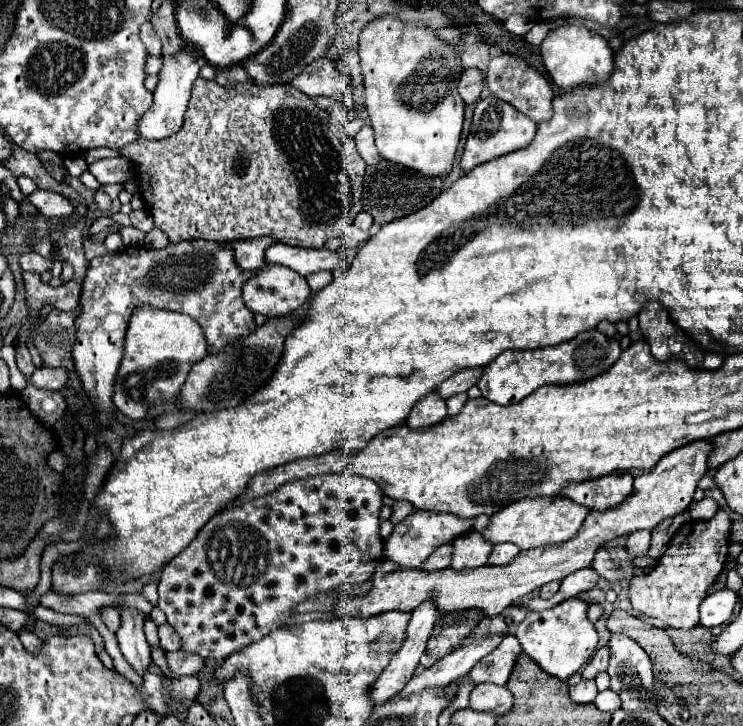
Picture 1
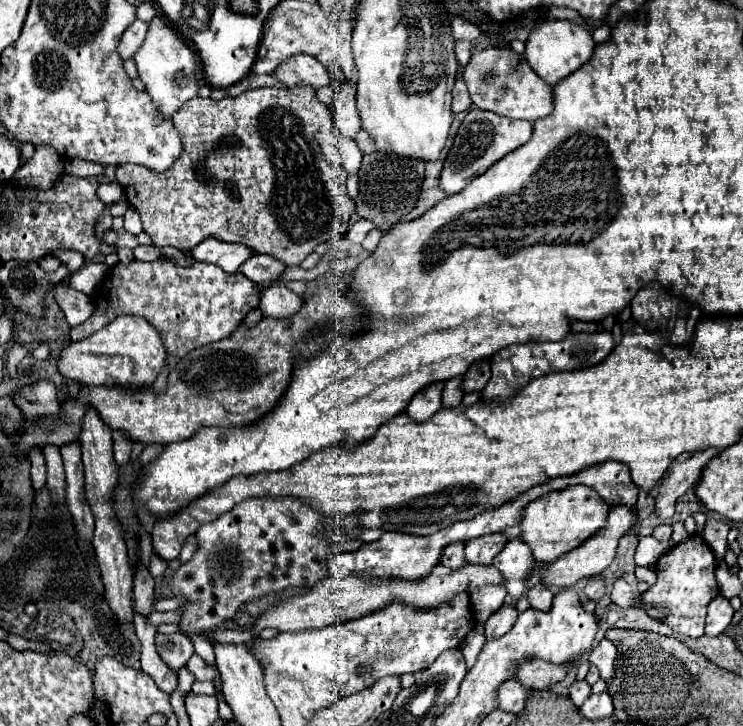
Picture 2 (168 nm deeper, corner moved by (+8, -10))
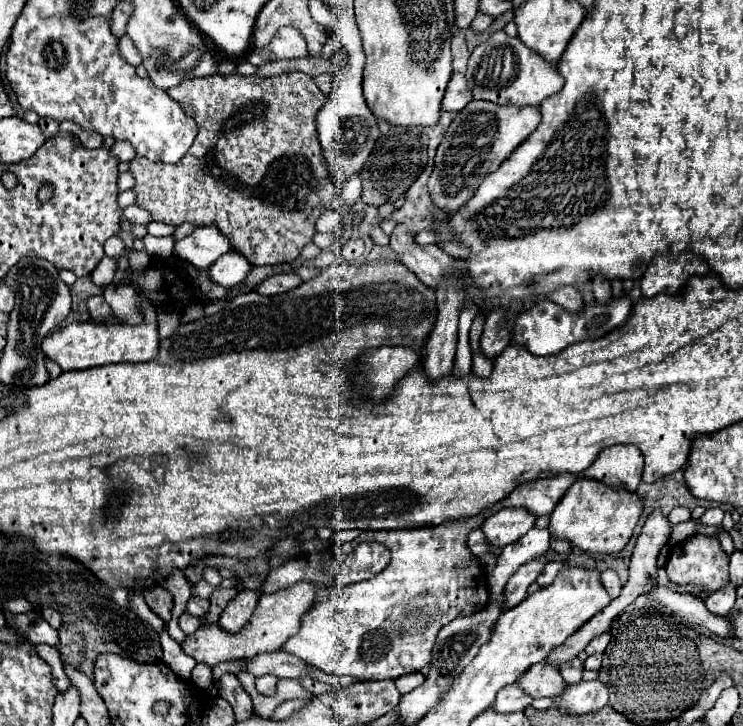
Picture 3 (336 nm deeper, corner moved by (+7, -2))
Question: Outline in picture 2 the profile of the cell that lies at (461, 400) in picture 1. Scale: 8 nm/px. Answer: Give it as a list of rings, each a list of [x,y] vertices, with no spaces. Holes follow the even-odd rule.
[[[452,378],[446,382],[444,386],[444,392],[442,392],[442,406],[460,406],[462,402],[462,396],[464,396],[464,390],[462,390],[462,378]]]

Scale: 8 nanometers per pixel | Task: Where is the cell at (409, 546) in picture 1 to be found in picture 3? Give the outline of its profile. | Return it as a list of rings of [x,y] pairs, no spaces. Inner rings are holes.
[[[609,446],[595,458],[593,466],[581,474],[553,474],[549,478],[537,478],[537,482],[523,482],[513,494],[509,494],[509,498],[497,502],[497,506],[489,506],[489,510],[481,510],[477,518],[445,522],[445,526],[397,530],[395,534],[389,534],[387,530],[365,532],[361,540],[367,538],[385,544],[391,552],[391,562],[383,572],[363,582],[347,586],[335,584],[339,566],[347,556],[347,544],[329,546],[323,552],[287,560],[269,572],[263,592],[289,588],[301,580],[317,580],[321,592],[311,612],[303,616],[299,632],[283,644],[283,650],[327,674],[353,676],[363,682],[385,678],[395,680],[403,674],[421,670],[431,662],[431,648],[437,632],[461,614],[475,614],[487,602],[487,576],[477,564],[477,558],[465,546],[471,530],[479,528],[487,516],[503,508],[535,508],[537,516],[545,516],[553,512],[557,500],[561,500],[565,490],[577,478],[593,478],[607,486],[635,492],[641,482],[643,462],[645,460],[635,446]]]

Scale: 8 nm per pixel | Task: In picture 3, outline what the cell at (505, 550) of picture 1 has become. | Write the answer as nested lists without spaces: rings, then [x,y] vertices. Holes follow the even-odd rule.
[[[531,528],[525,536],[521,536],[517,542],[505,546],[497,558],[497,566],[489,576],[489,604],[497,600],[507,584],[507,580],[525,564],[531,560],[537,560],[545,556],[551,548],[549,532]]]

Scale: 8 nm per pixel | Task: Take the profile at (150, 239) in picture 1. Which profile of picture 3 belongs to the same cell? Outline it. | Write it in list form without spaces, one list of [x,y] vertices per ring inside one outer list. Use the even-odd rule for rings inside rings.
[[[103,256],[101,262],[97,264],[97,268],[93,270],[91,274],[91,280],[95,286],[99,288],[105,288],[113,282],[115,278],[115,272],[117,272],[117,258],[109,258],[109,256]]]

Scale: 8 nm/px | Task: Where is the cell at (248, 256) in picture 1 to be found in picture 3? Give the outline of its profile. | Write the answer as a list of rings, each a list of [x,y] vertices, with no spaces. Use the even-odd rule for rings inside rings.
[[[199,226],[189,236],[175,244],[173,254],[193,264],[195,268],[209,268],[217,258],[231,252],[231,242],[217,230],[217,226]]]

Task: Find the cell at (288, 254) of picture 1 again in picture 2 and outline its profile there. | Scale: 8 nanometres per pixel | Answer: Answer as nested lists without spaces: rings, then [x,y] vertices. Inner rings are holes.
[[[254,254],[252,258],[248,258],[248,262],[240,266],[238,272],[256,284],[262,284],[262,282],[276,280],[284,272],[284,268],[286,266],[282,262],[276,262],[276,258],[270,258],[266,254],[264,256]]]

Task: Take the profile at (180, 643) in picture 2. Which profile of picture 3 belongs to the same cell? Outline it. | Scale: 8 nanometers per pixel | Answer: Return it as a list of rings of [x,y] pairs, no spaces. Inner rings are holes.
[[[183,612],[181,616],[179,616],[179,628],[185,632],[185,634],[195,634],[197,632],[197,628],[199,628],[199,618],[195,618],[195,616],[191,616],[191,614],[187,614],[187,612]]]

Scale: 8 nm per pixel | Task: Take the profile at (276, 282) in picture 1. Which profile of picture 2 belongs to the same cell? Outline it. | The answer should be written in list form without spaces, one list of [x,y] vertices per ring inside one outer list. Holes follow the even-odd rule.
[[[270,286],[260,296],[260,308],[264,310],[264,316],[292,316],[296,310],[300,310],[300,306],[302,298],[286,286]]]

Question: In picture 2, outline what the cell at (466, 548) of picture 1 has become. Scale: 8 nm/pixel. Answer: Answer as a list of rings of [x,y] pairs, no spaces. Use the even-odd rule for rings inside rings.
[[[502,532],[472,538],[466,542],[466,560],[468,560],[468,564],[488,566],[488,564],[492,564],[494,556],[502,552],[504,544],[508,544],[508,538]]]

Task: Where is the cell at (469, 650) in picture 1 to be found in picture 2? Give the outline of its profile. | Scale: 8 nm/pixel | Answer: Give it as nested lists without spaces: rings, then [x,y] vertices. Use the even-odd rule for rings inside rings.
[[[514,604],[500,606],[488,620],[486,620],[486,640],[494,640],[504,636],[518,618],[518,610]]]

